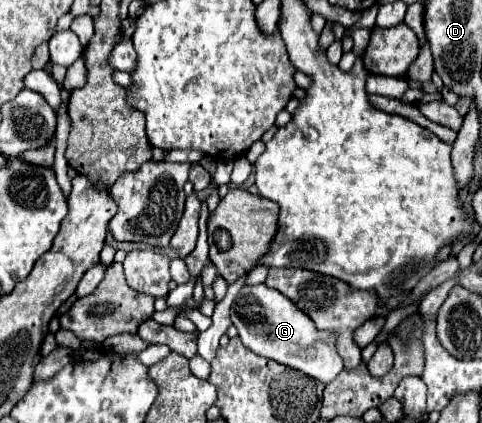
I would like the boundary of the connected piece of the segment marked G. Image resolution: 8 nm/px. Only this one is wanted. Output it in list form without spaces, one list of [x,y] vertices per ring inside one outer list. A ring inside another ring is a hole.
[[[265,285],[243,287],[231,307],[231,321],[237,327],[243,345],[265,359],[273,359],[323,383],[331,383],[343,371],[343,361],[335,345],[335,333],[317,329],[307,313],[275,289]]]

